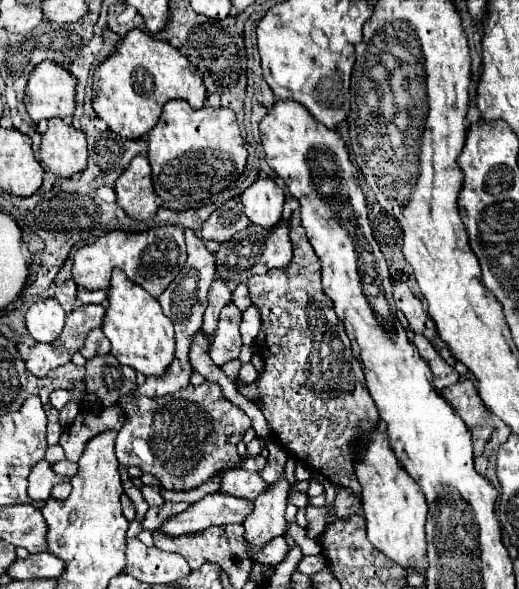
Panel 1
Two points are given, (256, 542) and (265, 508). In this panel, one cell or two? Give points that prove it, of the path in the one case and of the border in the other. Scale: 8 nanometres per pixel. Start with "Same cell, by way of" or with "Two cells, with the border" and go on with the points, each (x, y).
Same cell, by way of (264, 538)

